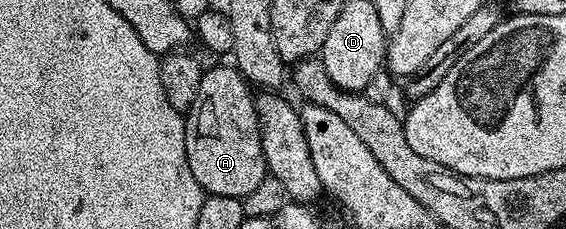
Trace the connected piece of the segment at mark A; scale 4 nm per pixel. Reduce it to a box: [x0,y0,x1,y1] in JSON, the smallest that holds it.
[184,67,266,198]

